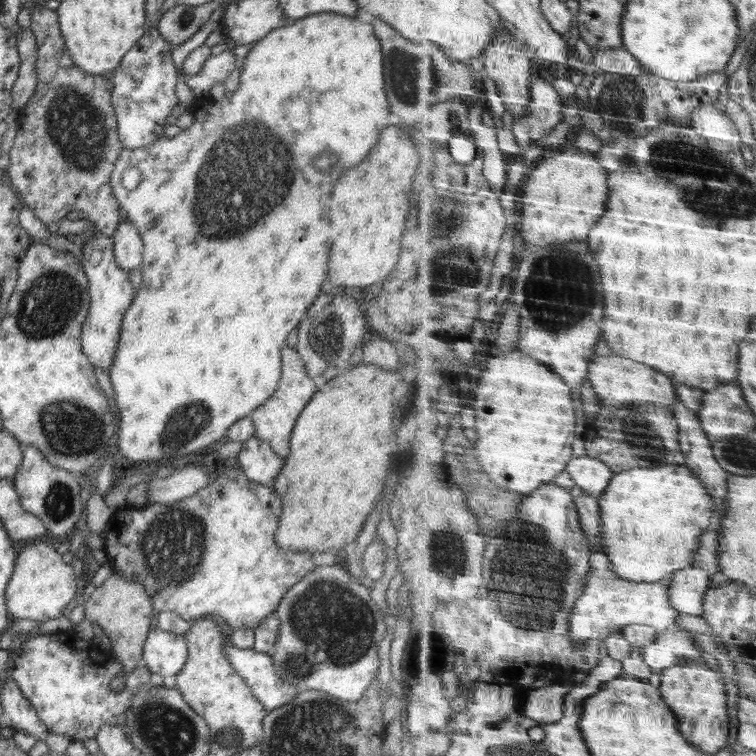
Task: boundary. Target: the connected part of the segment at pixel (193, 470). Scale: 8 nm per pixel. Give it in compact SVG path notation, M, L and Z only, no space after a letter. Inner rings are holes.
M186 464L185 468L168 477L153 480L147 491L149 502L170 504L196 494L211 479L204 469Z

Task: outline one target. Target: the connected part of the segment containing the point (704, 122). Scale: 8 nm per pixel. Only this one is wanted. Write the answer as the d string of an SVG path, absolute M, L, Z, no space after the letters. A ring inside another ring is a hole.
M708 104L702 106L700 110L696 109L693 116L693 127L698 132L702 132L702 136L709 140L712 148L716 148L718 152L742 150L740 130L730 115L726 116L726 112Z

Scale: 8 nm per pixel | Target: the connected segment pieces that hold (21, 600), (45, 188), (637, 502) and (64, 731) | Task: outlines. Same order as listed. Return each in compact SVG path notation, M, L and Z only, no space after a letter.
M40 538L40 540L19 545L14 570L5 590L6 609L11 620L29 618L30 620L44 622L50 620L50 618L62 616L62 612L66 611L68 604L80 592L81 584L76 579L77 574L78 564L64 563L62 555L51 547L49 538Z
M34 8L31 10L31 22L29 29L34 33L37 42L37 61L35 62L35 69L37 72L37 85L35 93L28 99L28 102L16 113L14 119L17 120L18 130L16 132L13 146L7 156L10 156L11 163L8 164L9 181L14 187L14 190L19 195L24 206L28 206L43 223L48 224L61 220L70 214L70 212L79 212L78 220L90 220L96 233L108 235L111 237L120 223L120 209L121 206L117 198L113 195L110 179L113 168L115 167L116 159L120 156L120 151L123 149L121 140L117 133L117 119L114 112L113 104L111 103L111 89L112 84L108 77L103 75L91 75L87 72L82 72L74 61L71 59L69 52L65 48L64 39L61 35L60 25L58 24L58 13L52 9Z
M688 466L634 468L616 474L599 501L605 552L617 573L632 582L672 582L675 573L696 564L702 536L715 526L717 514L706 486Z
M72 629L72 634L62 634L61 639L58 636L55 636L55 633L46 633L44 635L31 636L28 640L24 641L21 644L20 653L13 659L9 660L9 664L6 669L10 674L10 678L14 679L14 682L18 685L18 688L21 690L21 693L26 697L26 700L32 705L32 708L37 712L39 719L49 728L50 733L59 734L62 736L71 737L74 741L84 741L87 738L96 738L100 727L105 724L121 725L125 721L125 712L129 709L129 706L132 704L133 694L136 689L140 687L168 687L165 686L166 682L163 682L163 678L159 678L154 674L151 674L150 671L140 671L140 669L134 669L126 678L125 687L121 692L115 692L110 688L110 680L116 678L120 672L123 671L123 664L120 660L117 660L117 656L111 652L100 649L98 645L85 641L77 636L77 633Z

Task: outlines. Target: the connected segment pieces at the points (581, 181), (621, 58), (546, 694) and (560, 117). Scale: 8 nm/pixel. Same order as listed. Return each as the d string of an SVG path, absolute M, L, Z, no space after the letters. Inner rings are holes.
M568 146L566 152L556 158L547 156L540 159L524 181L524 212L521 213L519 230L525 241L525 249L530 249L530 244L542 250L560 242L588 240L590 230L608 210L608 178L608 170L594 154L580 152L574 146Z
M625 46L622 48L594 48L593 64L606 72L640 76L645 67Z
M556 684L528 692L522 703L527 716L540 724L560 722L564 718L566 696L570 690L571 687Z
M535 78L531 86L532 102L530 116L526 120L520 120L515 124L514 134L518 136L518 142L532 144L538 138L546 138L558 124L564 122L564 100L558 94L558 90L552 86L551 81L543 78Z

